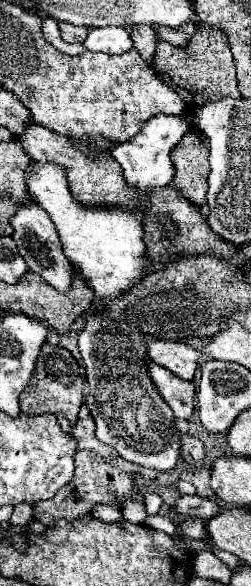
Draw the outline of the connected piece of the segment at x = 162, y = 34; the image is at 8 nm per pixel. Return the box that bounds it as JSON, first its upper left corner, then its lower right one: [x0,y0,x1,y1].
[157,22,197,46]

